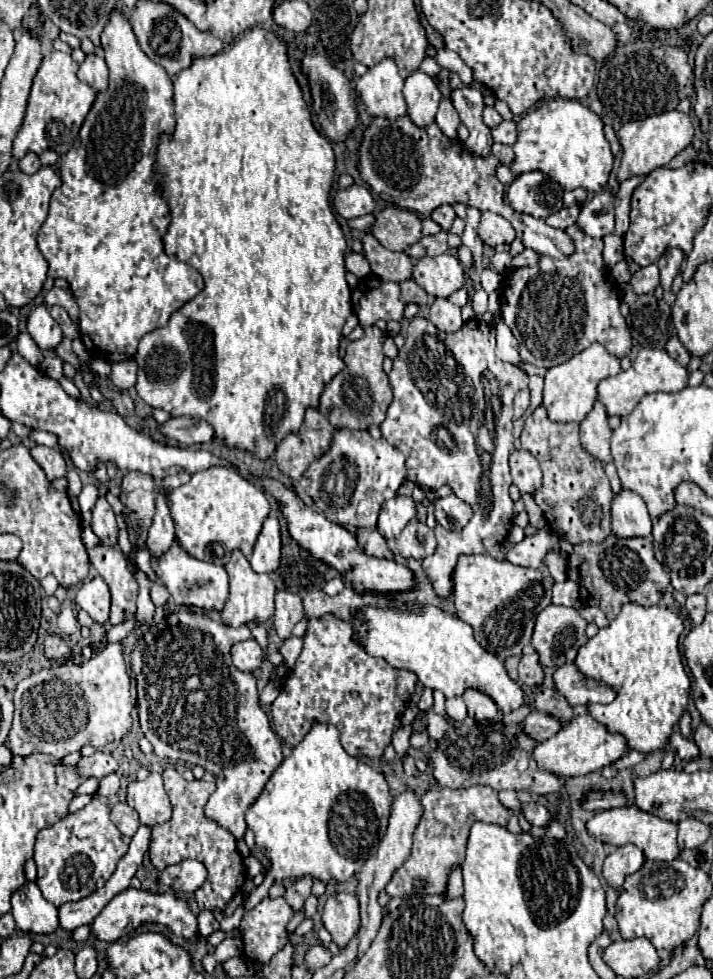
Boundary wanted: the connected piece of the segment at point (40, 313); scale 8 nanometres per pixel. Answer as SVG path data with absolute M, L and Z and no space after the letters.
M36 306L28 316L28 334L34 338L38 348L42 352L56 350L56 346L62 342L64 334L60 330L60 324L50 316L46 306Z

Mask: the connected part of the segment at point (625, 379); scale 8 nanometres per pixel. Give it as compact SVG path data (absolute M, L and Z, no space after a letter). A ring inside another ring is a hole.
M642 348L628 370L622 370L616 376L604 378L598 384L598 402L604 404L608 416L622 418L634 410L634 406L642 396L652 392L680 392L686 384L688 380L680 380L680 364L674 358L670 358L666 350Z

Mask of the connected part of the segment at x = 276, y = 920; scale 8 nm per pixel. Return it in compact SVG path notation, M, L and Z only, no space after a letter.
M264 898L258 906L244 914L240 932L244 940L244 956L252 962L268 962L288 942L286 924L292 908L284 898Z

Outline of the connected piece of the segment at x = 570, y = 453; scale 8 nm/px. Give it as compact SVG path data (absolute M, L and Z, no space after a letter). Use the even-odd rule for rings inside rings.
M538 406L522 426L522 448L536 456L542 466L544 482L542 488L534 494L536 504L544 510L548 526L556 532L560 540L570 542L572 546L582 542L602 542L610 530L610 504L612 490L604 474L600 460L590 456L578 438L578 424L560 424L552 422L546 416L546 408Z

